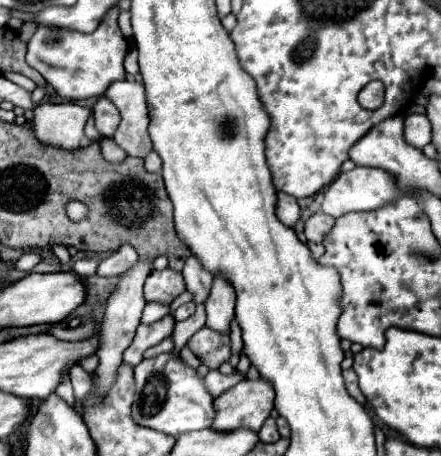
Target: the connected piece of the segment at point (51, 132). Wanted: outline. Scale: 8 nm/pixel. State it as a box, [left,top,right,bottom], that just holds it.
[31,102,91,150]

